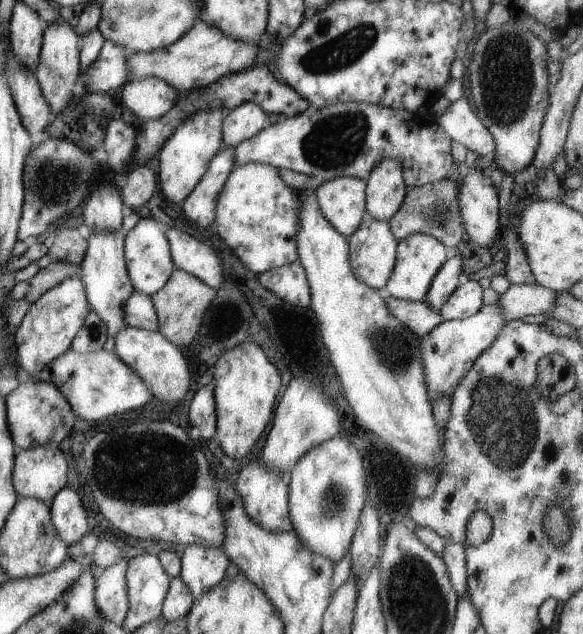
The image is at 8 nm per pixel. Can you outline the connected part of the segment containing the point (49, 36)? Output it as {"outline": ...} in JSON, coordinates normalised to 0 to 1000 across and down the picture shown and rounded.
{"outline":[[[103,28],[93,32],[74,46],[67,80],[69,96],[58,118],[91,185],[98,178],[106,180],[113,175],[120,148],[134,140],[132,125],[139,112],[134,93],[136,76],[137,58],[127,43],[110,32]]]}

